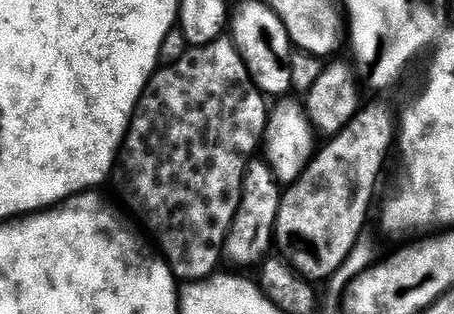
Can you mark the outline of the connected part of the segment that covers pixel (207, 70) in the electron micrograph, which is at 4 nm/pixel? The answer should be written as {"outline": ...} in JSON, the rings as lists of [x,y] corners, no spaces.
{"outline":[[[217,39],[206,45],[187,48],[186,52],[177,61],[163,64],[154,70],[146,89],[142,92],[142,98],[138,100],[137,107],[130,119],[130,127],[126,131],[126,137],[122,140],[118,160],[116,162],[116,181],[118,177],[118,189],[122,197],[138,212],[138,217],[150,228],[152,236],[158,240],[157,248],[164,258],[175,278],[179,282],[189,283],[192,281],[205,281],[207,277],[215,276],[219,272],[218,264],[224,257],[226,237],[230,234],[230,228],[234,222],[234,216],[242,202],[242,188],[246,178],[246,168],[250,165],[254,153],[259,152],[266,136],[266,118],[268,116],[267,98],[258,90],[256,83],[248,75],[248,67],[240,55],[238,48],[234,46],[233,40]]]}

